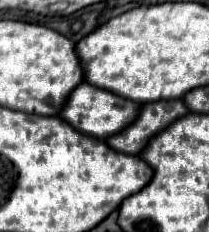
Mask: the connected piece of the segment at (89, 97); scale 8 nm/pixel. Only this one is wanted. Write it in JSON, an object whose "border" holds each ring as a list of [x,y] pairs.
{"border":[[[82,83],[68,97],[68,103],[62,109],[60,117],[64,121],[68,121],[74,129],[78,129],[80,133],[86,133],[86,135],[92,135],[98,139],[106,139],[106,135],[114,135],[114,131],[122,131],[122,127],[126,127],[126,123],[130,123],[130,119],[134,119],[134,115],[138,115],[138,107],[142,107],[142,105],[136,101],[118,97],[118,95],[108,93],[106,89],[98,89],[90,83]]]}

